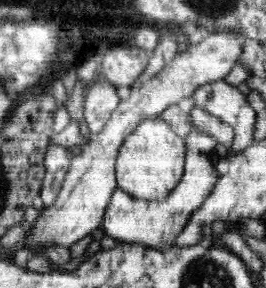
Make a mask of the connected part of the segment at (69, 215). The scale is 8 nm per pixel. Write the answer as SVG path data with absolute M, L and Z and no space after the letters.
M206 32L203 39L197 44L188 44L185 51L178 52L175 59L168 63L157 75L143 81L138 81L131 91L131 95L127 99L120 100L119 105L114 109L106 124L99 132L90 134L88 142L82 145L81 153L74 155L71 158L69 169L65 175L63 185L57 194L56 200L49 206L43 205L40 210L40 216L32 223L30 230L24 236L24 249L27 249L33 254L39 254L45 247L51 245L62 245L69 248L75 245L79 239L92 234L97 234L101 230L103 216L111 199L111 194L114 193L117 185L115 162L125 137L135 131L135 128L144 119L161 116L163 111L171 105L177 106L181 100L192 97L199 87L209 84L224 77L236 65L236 61L242 52L242 43L244 37L236 35L236 33L223 32Z

